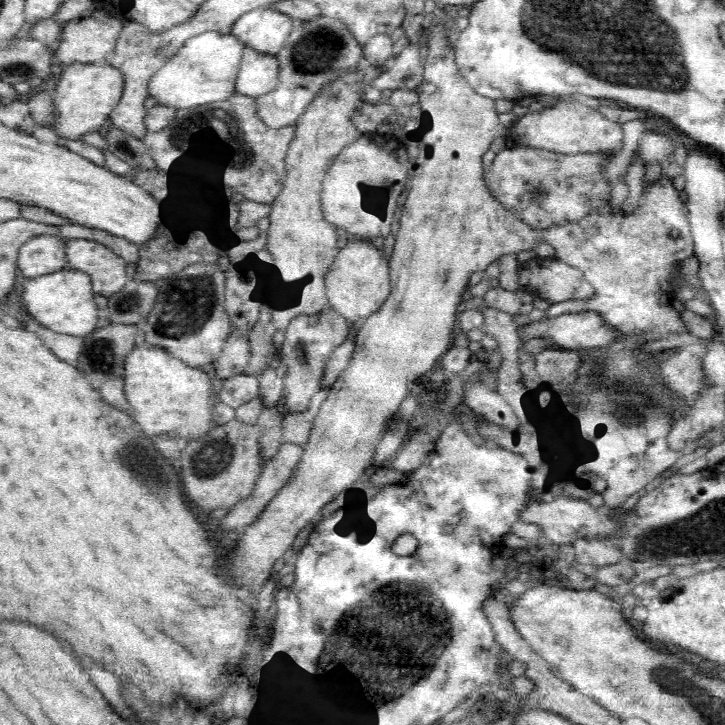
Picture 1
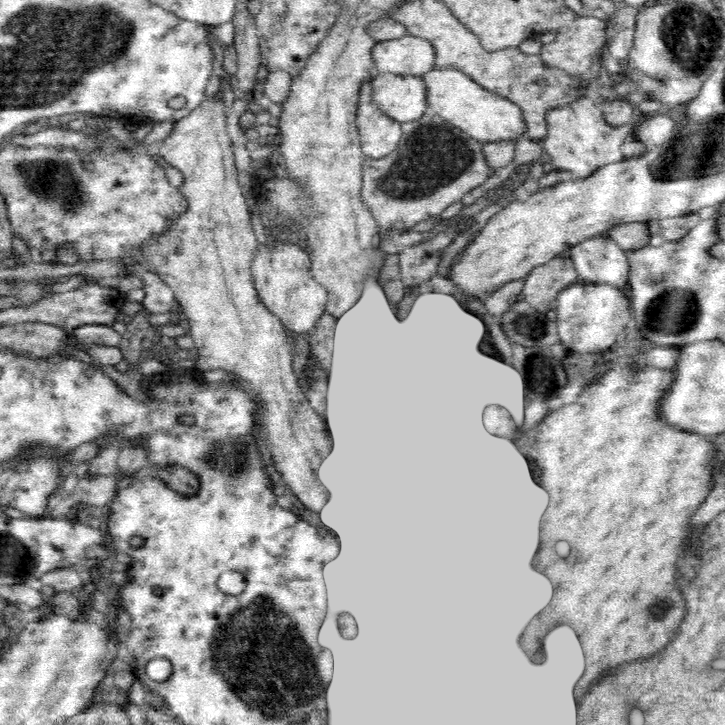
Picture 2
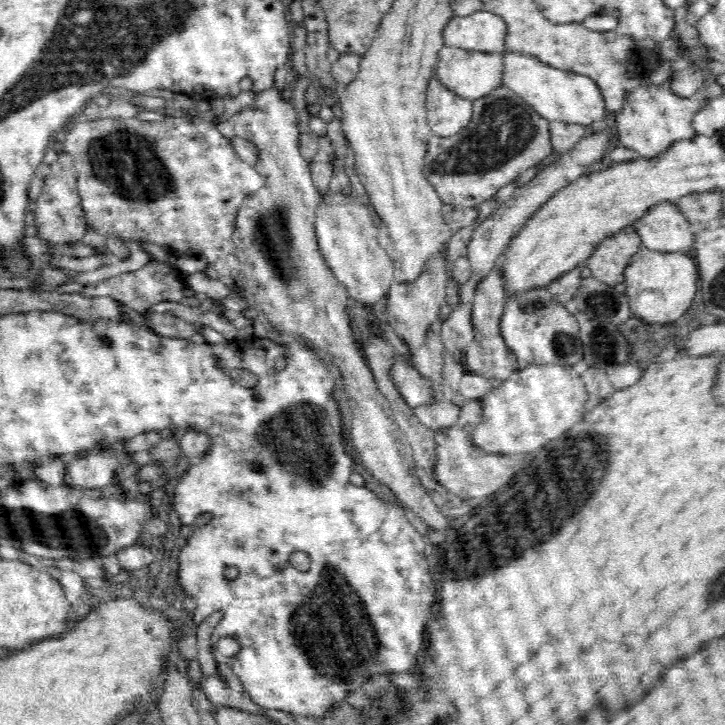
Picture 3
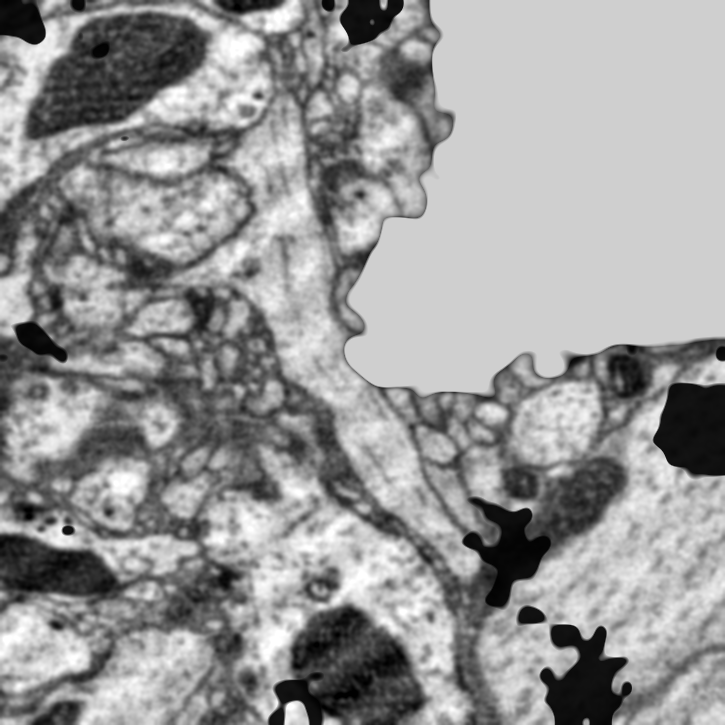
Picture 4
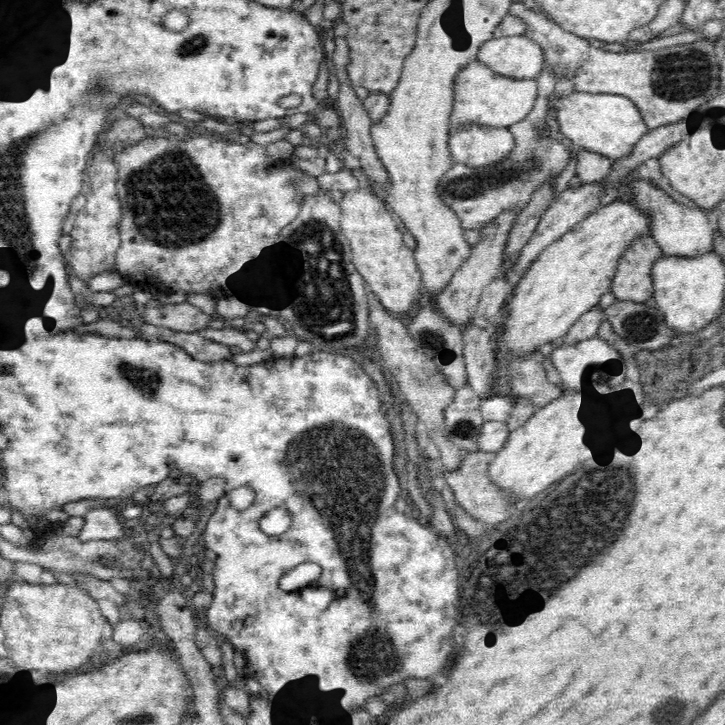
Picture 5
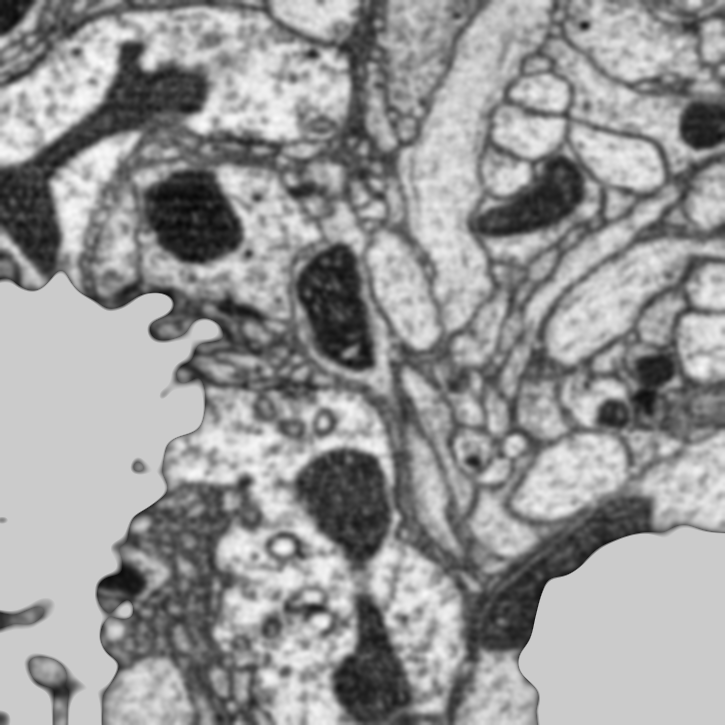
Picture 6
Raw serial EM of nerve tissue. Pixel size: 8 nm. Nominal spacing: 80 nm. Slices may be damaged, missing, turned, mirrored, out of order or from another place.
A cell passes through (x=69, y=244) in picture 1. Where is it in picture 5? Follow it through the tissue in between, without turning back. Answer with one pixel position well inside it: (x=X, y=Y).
(x=633, y=283)

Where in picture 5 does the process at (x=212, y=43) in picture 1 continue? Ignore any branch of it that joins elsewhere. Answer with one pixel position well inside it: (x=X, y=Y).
(x=612, y=125)

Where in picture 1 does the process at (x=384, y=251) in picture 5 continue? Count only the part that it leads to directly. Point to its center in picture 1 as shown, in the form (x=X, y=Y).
(x=357, y=283)

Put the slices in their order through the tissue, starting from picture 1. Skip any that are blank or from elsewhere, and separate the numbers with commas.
1, 4, 2, 3, 6, 5

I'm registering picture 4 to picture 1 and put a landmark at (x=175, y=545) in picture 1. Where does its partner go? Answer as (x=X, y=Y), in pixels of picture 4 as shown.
(x=562, y=569)

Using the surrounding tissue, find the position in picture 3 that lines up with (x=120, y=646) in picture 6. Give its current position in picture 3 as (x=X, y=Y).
(x=79, y=600)

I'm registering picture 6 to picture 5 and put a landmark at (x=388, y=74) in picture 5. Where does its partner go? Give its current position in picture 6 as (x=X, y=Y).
(x=418, y=103)

